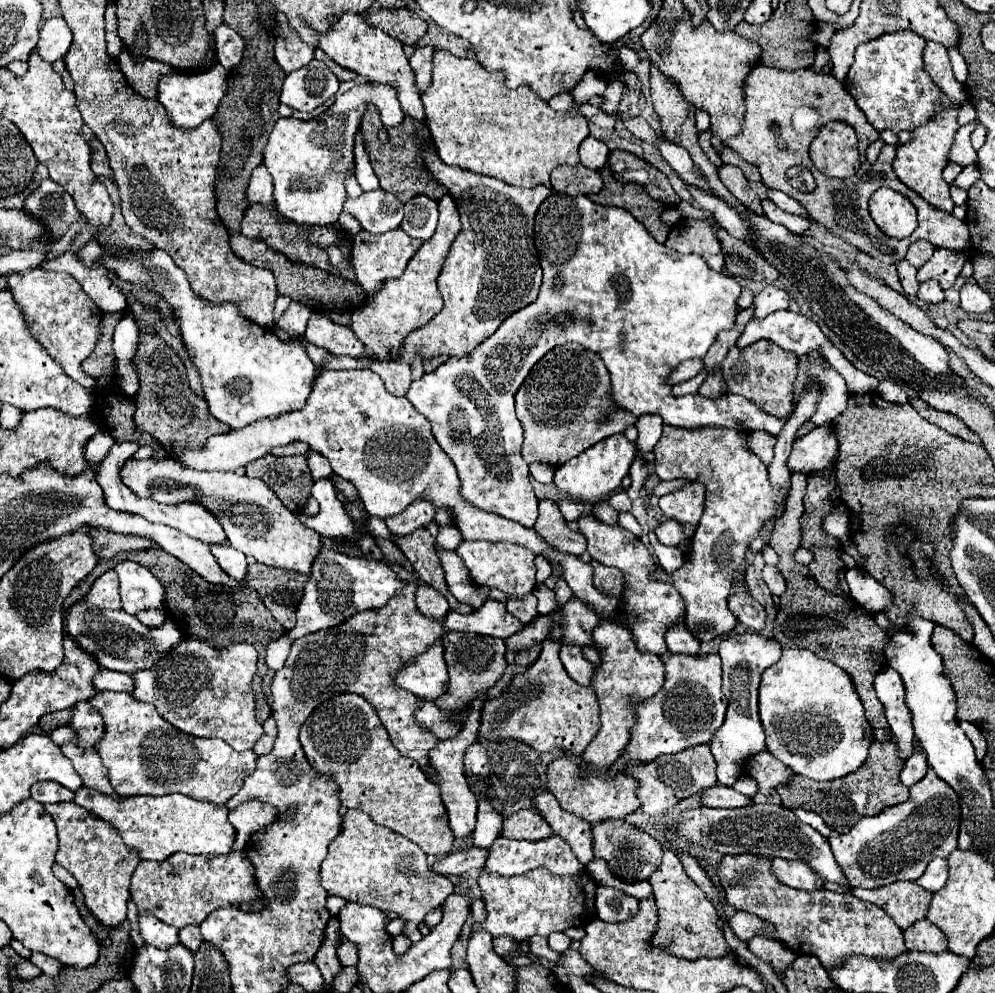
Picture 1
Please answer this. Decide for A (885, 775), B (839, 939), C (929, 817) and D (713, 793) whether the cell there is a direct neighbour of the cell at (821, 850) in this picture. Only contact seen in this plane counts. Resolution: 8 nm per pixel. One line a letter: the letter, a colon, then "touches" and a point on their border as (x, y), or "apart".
A: touches (811, 812)
B: touches (749, 854)
C: touches (837, 861)
D: touches (727, 808)

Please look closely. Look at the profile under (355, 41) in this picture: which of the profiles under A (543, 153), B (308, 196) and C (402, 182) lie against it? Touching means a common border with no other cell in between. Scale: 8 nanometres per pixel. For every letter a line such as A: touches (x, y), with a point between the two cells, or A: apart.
A: touches (422, 107)
B: touches (394, 89)
C: touches (414, 118)

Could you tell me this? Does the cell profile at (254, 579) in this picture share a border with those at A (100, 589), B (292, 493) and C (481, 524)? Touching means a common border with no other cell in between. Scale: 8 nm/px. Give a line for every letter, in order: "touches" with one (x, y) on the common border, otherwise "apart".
A: apart
B: apart
C: apart

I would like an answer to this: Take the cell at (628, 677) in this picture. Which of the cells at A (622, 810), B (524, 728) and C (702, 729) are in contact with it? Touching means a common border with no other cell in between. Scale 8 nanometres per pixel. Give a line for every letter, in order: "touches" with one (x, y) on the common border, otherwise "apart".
A: touches (584, 761)
B: touches (598, 718)
C: touches (636, 714)

